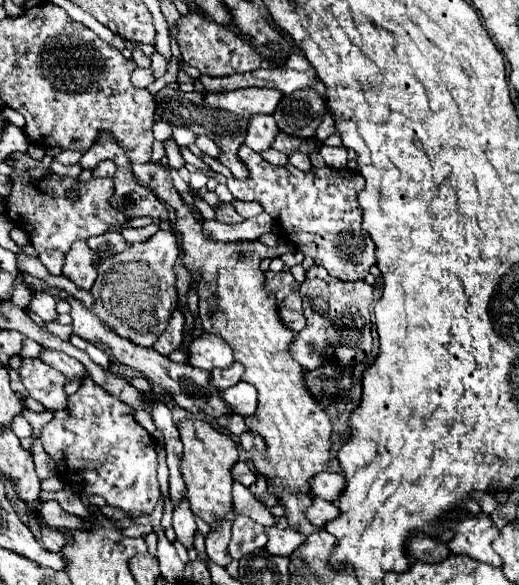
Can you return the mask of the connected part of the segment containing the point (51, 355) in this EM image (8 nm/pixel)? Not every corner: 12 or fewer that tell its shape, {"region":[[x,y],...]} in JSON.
{"region":[[43,348],[39,360],[67,376],[87,378],[85,366],[63,352]]}

